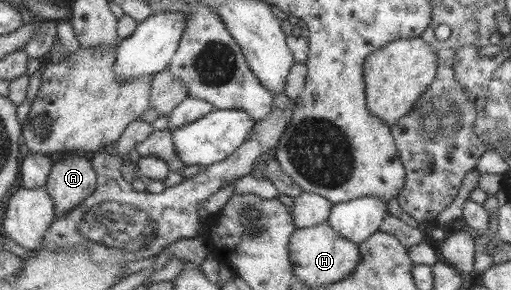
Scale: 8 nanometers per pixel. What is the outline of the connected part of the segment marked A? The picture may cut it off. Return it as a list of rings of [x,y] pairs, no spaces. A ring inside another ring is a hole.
[[[68,155],[56,160],[48,185],[53,197],[57,218],[68,215],[97,190],[98,174],[93,167],[92,156]]]

